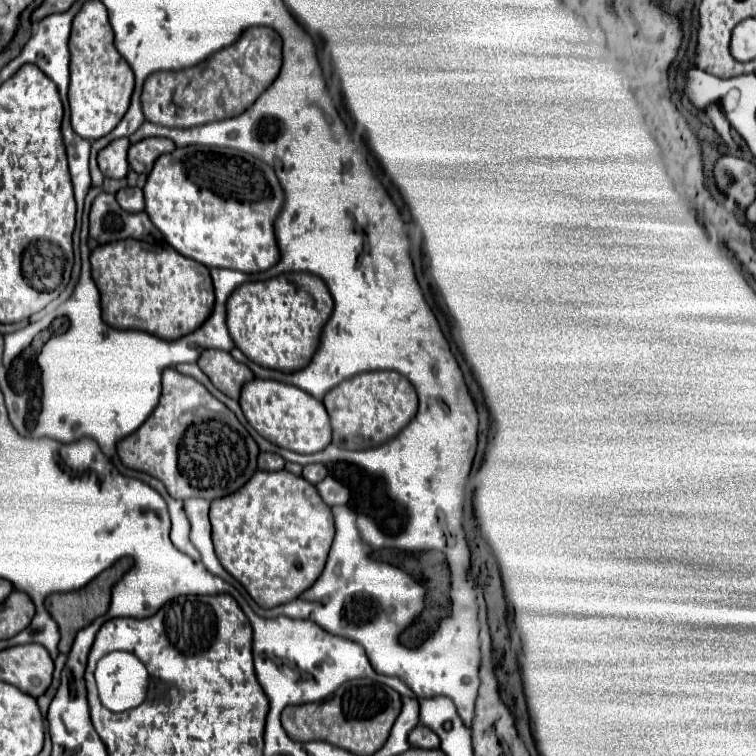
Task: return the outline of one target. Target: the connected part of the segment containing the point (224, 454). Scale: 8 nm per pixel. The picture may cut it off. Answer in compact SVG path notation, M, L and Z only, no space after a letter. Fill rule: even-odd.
M166 369L162 375L162 397L154 413L138 431L118 443L120 461L160 479L174 499L202 497L214 501L226 497L256 473L260 449L236 415L202 383L172 371Z

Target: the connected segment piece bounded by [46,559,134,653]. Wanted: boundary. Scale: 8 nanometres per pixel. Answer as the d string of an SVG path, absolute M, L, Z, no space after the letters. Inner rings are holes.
M120 559L118 563L114 563L110 569L106 569L104 573L100 573L100 577L96 577L94 581L90 581L82 591L72 591L72 593L54 593L46 599L46 609L50 611L50 615L56 619L58 627L60 627L60 653L68 653L72 643L74 643L74 637L80 629L84 629L86 625L90 625L96 617L104 615L110 607L110 591L112 587L124 577L124 573L134 565L132 559ZM50 599L52 599L52 609L50 609Z

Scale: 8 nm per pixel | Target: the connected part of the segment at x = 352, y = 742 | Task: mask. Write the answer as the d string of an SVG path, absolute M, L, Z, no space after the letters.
M354 679L344 683L328 701L308 705L288 705L282 711L282 727L294 741L328 741L336 747L352 751L356 755L376 753L388 739L390 729L400 715L402 697L372 679Z

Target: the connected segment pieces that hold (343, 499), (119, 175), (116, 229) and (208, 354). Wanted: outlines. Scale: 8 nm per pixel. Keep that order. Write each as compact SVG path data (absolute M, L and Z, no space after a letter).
M326 477L322 483L316 485L320 497L330 505L346 505L350 501L350 489L344 487L340 481L332 479L332 477Z
M116 139L112 141L112 145L104 147L100 153L98 153L98 165L100 165L100 171L106 175L106 177L112 177L112 179L124 179L128 175L128 147L130 147L130 141L128 139Z
M100 193L90 209L90 235L98 243L112 243L122 239L136 239L156 243L160 239L158 229L150 217L142 213L124 211L112 193Z
M206 349L198 359L198 367L210 377L216 389L236 401L240 399L242 387L254 379L254 373L244 363L238 363L230 353L218 349Z

